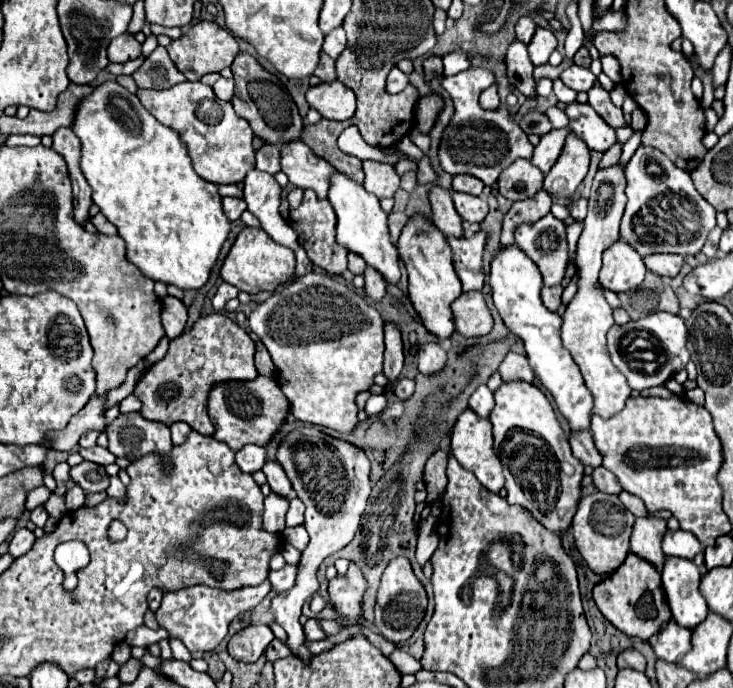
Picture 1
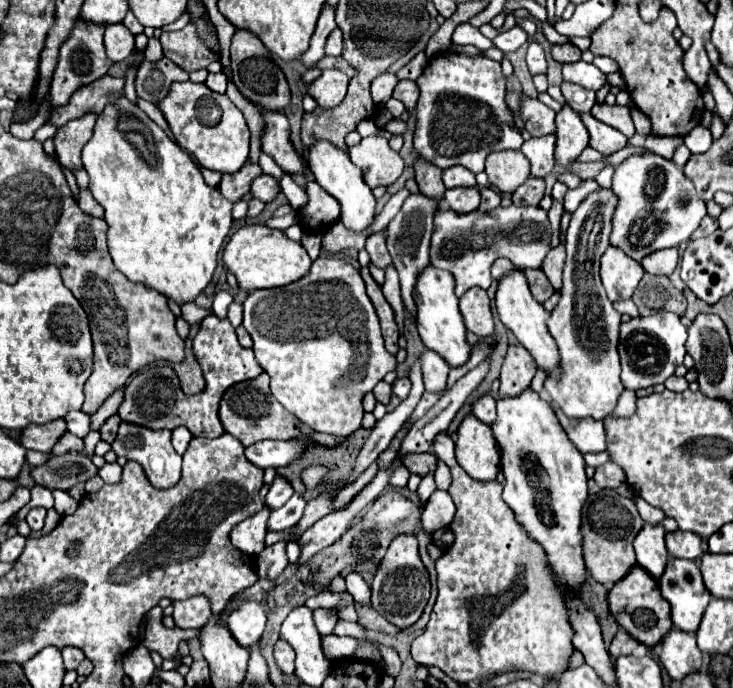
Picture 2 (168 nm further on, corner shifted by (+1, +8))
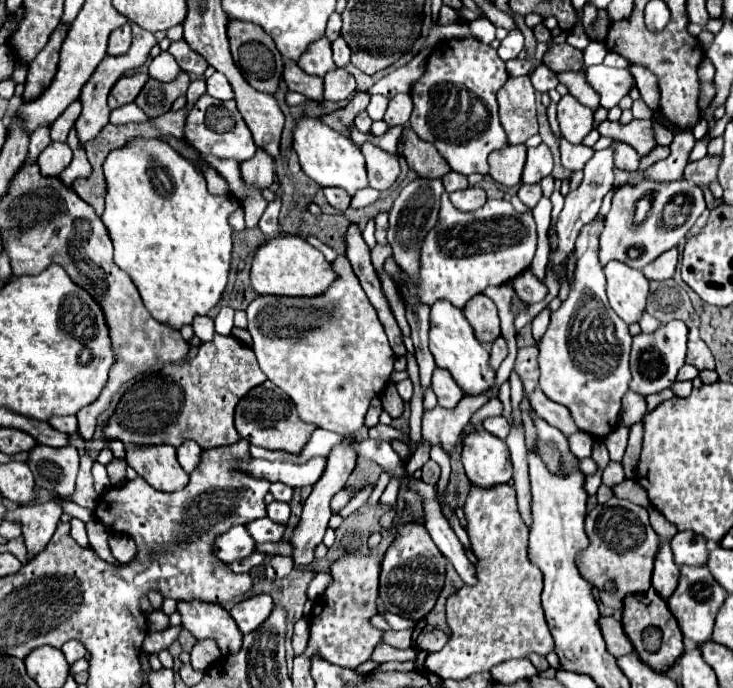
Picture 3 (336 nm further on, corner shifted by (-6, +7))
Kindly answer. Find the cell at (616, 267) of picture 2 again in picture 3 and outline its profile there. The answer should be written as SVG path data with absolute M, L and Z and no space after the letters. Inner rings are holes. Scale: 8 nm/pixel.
M609 261L605 265L607 297L613 311L627 323L641 319L649 293L649 281L643 271L633 269L621 261Z

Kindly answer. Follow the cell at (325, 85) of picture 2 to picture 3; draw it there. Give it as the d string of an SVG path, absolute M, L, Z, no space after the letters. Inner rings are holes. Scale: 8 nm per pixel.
M333 69L325 75L325 99L345 101L355 91L355 77L345 69Z

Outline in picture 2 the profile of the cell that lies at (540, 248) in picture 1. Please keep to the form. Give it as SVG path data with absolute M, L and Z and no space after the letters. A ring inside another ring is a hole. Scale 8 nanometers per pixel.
M508 206L494 208L490 214L474 210L470 214L456 214L452 210L438 210L434 216L434 234L430 240L432 260L436 268L444 268L454 276L456 296L460 298L468 288L490 286L490 266L496 258L508 258L516 268L540 268L550 250L550 222L542 208Z

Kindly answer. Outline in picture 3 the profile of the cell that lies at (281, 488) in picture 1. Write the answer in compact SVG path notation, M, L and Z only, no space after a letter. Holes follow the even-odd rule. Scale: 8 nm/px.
M273 501L267 505L267 517L273 521L287 521L291 515L291 507L285 501Z

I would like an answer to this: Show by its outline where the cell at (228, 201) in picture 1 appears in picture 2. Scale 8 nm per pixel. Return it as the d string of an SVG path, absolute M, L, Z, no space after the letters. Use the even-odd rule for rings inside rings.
M246 162L238 172L234 174L224 174L218 188L222 192L224 198L228 198L230 202L238 202L246 192L250 192L250 184L254 178L258 178L262 174L258 164Z

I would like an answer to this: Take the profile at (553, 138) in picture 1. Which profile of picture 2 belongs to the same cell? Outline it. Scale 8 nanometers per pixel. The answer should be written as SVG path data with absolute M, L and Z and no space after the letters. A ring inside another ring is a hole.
M556 136L530 138L522 144L522 154L530 160L530 176L544 178L554 166L554 144Z

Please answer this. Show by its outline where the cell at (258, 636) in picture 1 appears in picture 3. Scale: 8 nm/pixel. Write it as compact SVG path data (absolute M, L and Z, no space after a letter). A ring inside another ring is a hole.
M263 593L237 603L229 613L235 619L237 627L241 629L241 633L247 635L253 633L271 615L271 611L273 611L273 599L271 595Z

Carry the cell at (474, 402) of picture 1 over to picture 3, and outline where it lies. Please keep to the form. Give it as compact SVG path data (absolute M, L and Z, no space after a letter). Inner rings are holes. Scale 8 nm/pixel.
M503 415L487 417L487 419L483 421L483 427L485 427L489 433L497 435L499 439L505 439L505 437L507 437L507 433L509 433L509 421L507 421Z

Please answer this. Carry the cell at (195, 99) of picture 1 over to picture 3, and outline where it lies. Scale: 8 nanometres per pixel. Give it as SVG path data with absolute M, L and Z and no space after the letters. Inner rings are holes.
M209 93L201 95L197 99L197 103L187 111L183 137L201 155L213 155L219 159L235 159L237 163L251 159L257 151L253 137L251 137L251 131L245 125L235 101L217 101ZM229 123L231 123L231 127L229 127Z

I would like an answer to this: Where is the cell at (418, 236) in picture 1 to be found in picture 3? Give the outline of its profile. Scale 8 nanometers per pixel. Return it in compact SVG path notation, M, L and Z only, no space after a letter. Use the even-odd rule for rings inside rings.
M437 301L431 307L431 327L429 327L429 349L435 357L437 367L443 367L451 373L451 377L457 381L457 385L469 393L469 395L477 395L487 391L493 381L495 381L495 373L489 367L489 353L481 347L481 343L477 341L477 337L473 335L473 327L469 325L469 321L465 319L463 311L455 305L451 305L449 301Z

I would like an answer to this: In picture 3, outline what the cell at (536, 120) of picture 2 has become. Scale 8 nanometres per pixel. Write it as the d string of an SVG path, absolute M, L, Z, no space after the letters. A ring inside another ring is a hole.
M559 137L559 149L561 149L561 163L563 163L563 167L565 169L571 169L571 171L583 169L585 163L595 153L593 147L587 147L587 145L571 145L563 137Z

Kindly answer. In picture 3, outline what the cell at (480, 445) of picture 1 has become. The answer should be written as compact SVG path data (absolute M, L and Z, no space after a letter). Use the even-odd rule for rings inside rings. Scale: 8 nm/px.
M485 429L473 431L463 439L463 467L469 481L479 487L507 483L513 475L505 441Z

